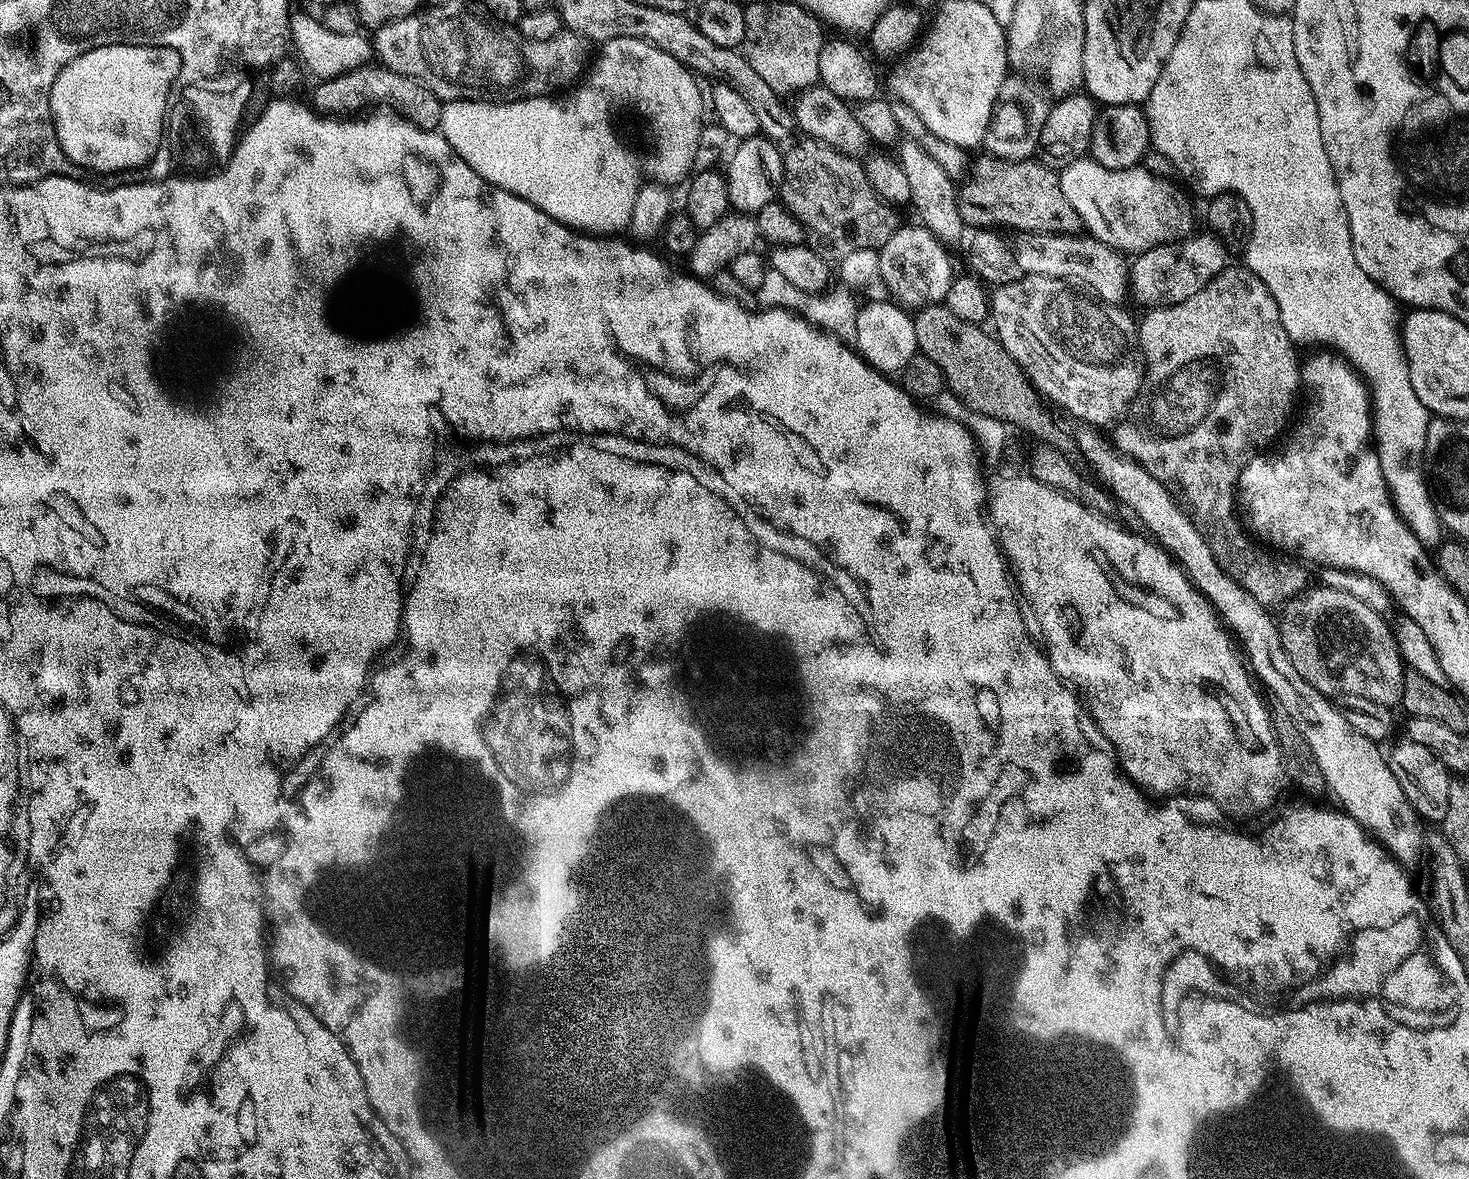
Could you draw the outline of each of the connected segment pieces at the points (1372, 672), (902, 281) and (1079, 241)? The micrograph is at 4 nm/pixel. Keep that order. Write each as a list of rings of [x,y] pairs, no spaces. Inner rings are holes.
[[[1308,586],[1292,599],[1284,600],[1280,616],[1278,612],[1282,656],[1290,665],[1291,671],[1303,683],[1309,684],[1329,698],[1339,698],[1347,694],[1370,698],[1370,702],[1379,704],[1399,705],[1406,665],[1400,659],[1393,629],[1390,626],[1388,629],[1388,624],[1384,621],[1387,619],[1381,613],[1370,610],[1370,606],[1358,602],[1350,594],[1342,594],[1342,590],[1315,587]]]
[[[913,222],[909,228],[897,228],[894,235],[879,248],[882,278],[886,278],[889,293],[893,297],[897,296],[895,299],[901,305],[918,310],[924,305],[944,301],[954,275],[952,260],[944,248],[947,248],[945,241],[940,240],[919,222]]]
[[[1024,234],[1019,237],[1028,246],[1028,268],[1038,268],[1036,246],[1042,246],[1040,270],[1050,270],[1054,266],[1054,279],[1071,282],[1087,290],[1097,301],[1120,304],[1130,296],[1130,260],[1119,248],[1111,248],[1106,242],[1095,240],[1090,234]],[[1034,248],[1034,254],[1032,254]],[[1105,300],[1105,301],[1104,301]],[[1108,303],[1108,304],[1107,304]]]

